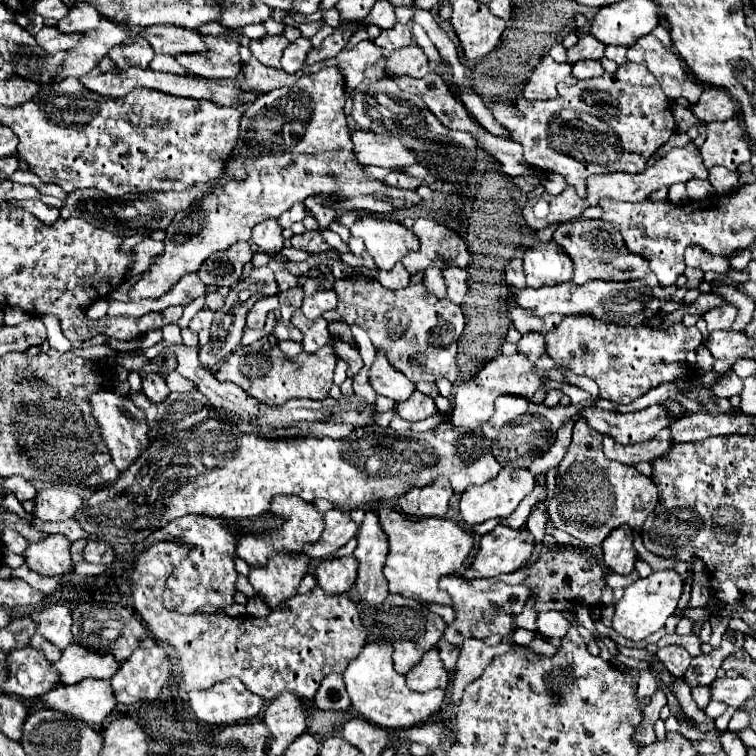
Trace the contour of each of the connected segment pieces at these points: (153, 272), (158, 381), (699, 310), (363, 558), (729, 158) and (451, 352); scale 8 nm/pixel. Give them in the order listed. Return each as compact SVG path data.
M322 68L318 74L308 74L288 88L288 96L284 96L284 88L258 96L242 112L240 140L226 162L218 192L202 200L206 208L204 216L172 220L166 228L164 254L152 258L148 272L130 288L130 300L158 300L182 276L198 272L210 254L230 248L240 240L250 240L256 224L278 218L308 196L336 194L354 198L378 194L390 198L396 208L420 204L422 198L414 190L390 188L382 180L366 176L362 166L356 164L344 114L344 94L346 86L340 68Z
M144 374L142 376L142 390L146 392L146 396L152 402L162 402L170 394L164 378L160 378L158 374Z
M702 292L696 298L696 302L688 306L686 312L692 314L692 316L704 316L704 312L708 312L712 308L720 308L720 304L724 304L724 302L726 300L720 294L716 294L716 292Z
M370 510L366 512L364 524L360 526L356 540L358 540L358 548L354 550L354 556L360 562L358 578L356 578L356 592L360 598L368 602L368 606L378 610L384 598L388 596L388 586L382 574L384 560L388 554L388 540L374 512Z
M732 118L726 122L708 124L708 136L700 148L706 166L724 166L736 170L750 158L750 140L744 136L744 126Z
M356 272L348 278L334 280L334 290L338 294L338 306L336 306L336 310L326 312L324 320L328 320L328 324L330 322L346 322L346 324L358 324L360 328L364 328L368 332L370 340L378 346L378 350L384 352L388 362L398 372L408 376L408 380L412 380L414 384L438 382L440 378L448 378L450 382L456 382L458 380L458 364L456 364L458 338L466 326L462 308L452 302L436 302L436 306L432 306L430 312L426 312L426 316L420 316L420 310L414 308L414 288L422 288L420 290L422 294L430 294L422 282L418 282L416 286L406 286L402 290L388 290L376 278Z

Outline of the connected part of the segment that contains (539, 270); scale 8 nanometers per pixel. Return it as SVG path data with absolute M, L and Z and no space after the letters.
M538 244L524 252L526 284L532 288L554 286L572 278L572 260L556 244Z

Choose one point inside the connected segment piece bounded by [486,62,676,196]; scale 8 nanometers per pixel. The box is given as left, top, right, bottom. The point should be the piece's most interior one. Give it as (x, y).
(576, 135)

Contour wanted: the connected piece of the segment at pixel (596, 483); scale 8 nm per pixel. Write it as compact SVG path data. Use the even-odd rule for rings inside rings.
M578 418L572 430L572 444L560 462L558 478L556 478L556 494L550 500L550 518L556 528L568 532L570 536L578 538L588 548L598 548L604 542L604 536L612 532L612 528L618 528L620 524L628 524L634 532L642 528L648 514L656 508L658 490L652 478L640 474L634 466L624 466L620 462L612 462L602 452L602 434L596 432L586 424L584 418Z

